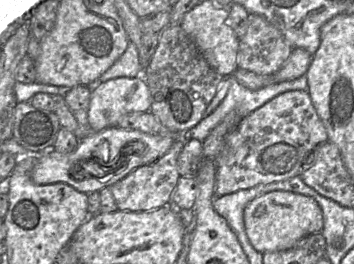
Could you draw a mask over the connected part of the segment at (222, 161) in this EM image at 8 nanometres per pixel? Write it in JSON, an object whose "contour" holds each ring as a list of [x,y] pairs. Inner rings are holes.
{"contour":[[[290,90],[281,93],[241,118],[238,125],[226,136],[223,146],[214,162],[215,196],[222,196],[258,184],[283,181],[300,176],[305,160],[313,151],[328,141],[326,128],[320,119],[311,97],[306,90]]]}

